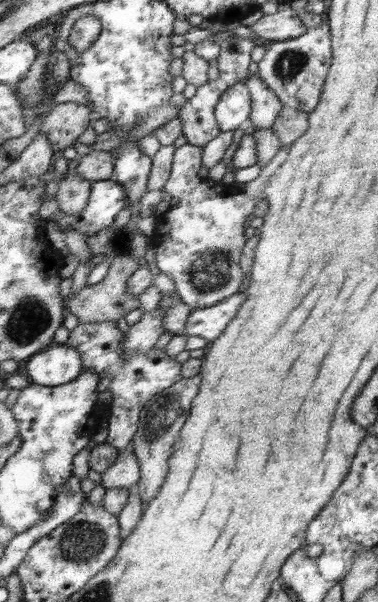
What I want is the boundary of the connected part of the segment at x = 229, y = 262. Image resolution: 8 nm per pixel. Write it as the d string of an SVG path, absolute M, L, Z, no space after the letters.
M236 191L231 197L211 197L203 199L195 205L171 204L164 206L159 212L154 226L155 235L151 243L155 247L157 267L161 273L166 273L173 279L176 294L181 301L190 305L192 309L203 309L215 305L239 292L239 286L245 274L240 268L239 260L245 242L248 240L243 234L245 221L251 218L257 202L264 197L264 192L259 196L250 198L243 191Z

